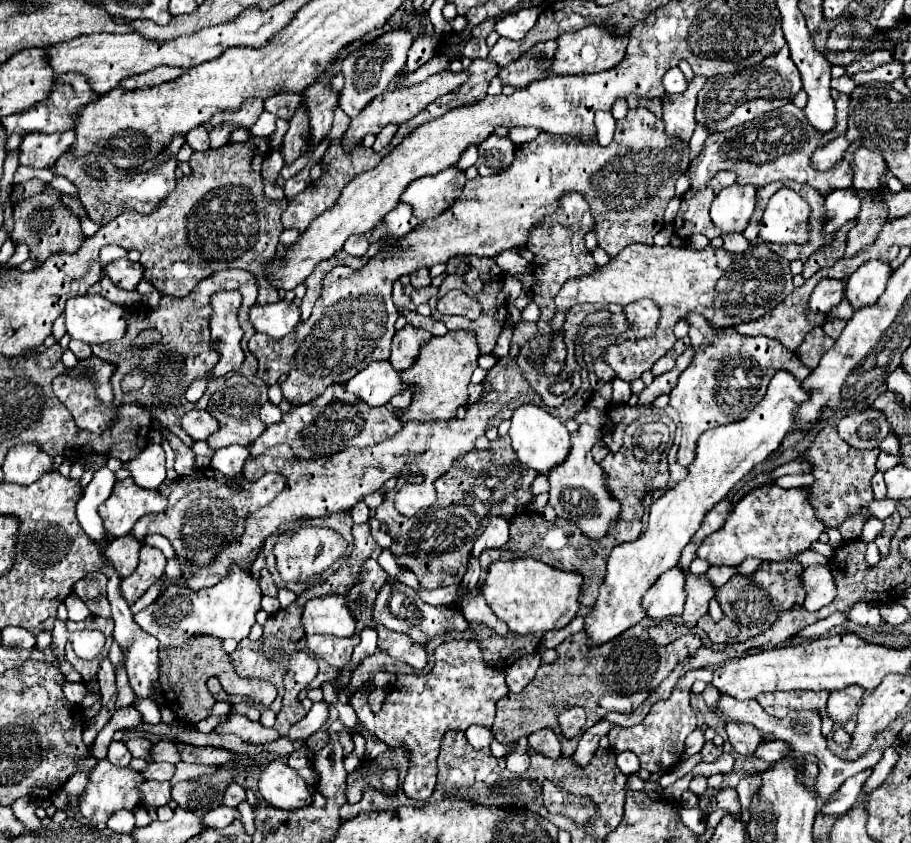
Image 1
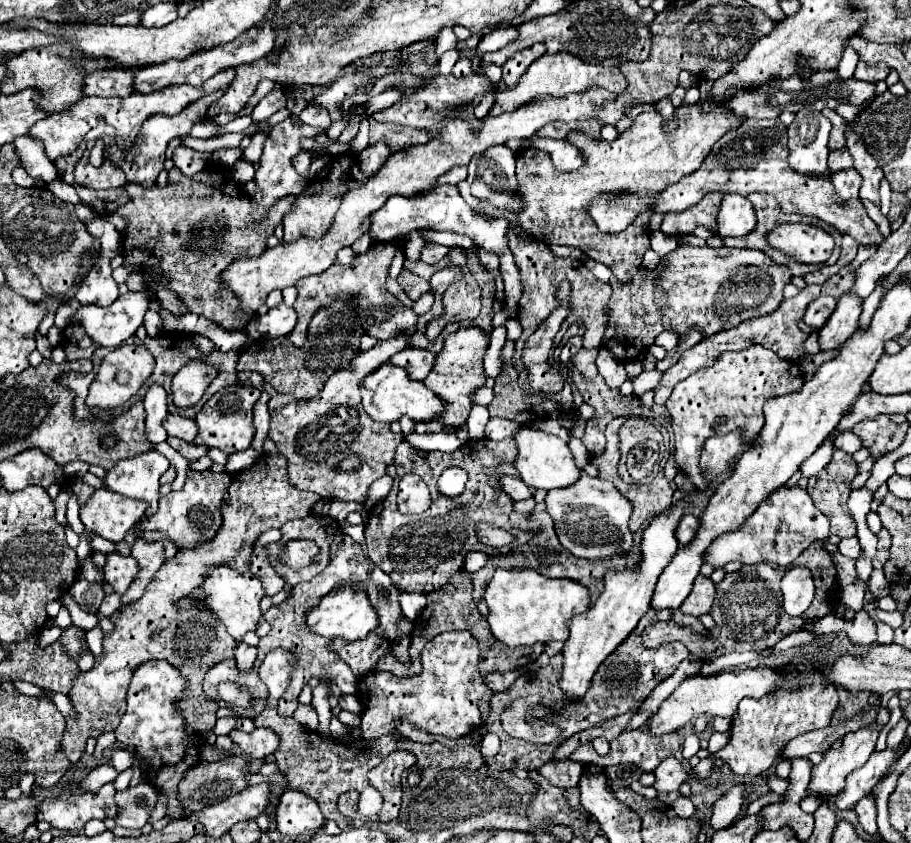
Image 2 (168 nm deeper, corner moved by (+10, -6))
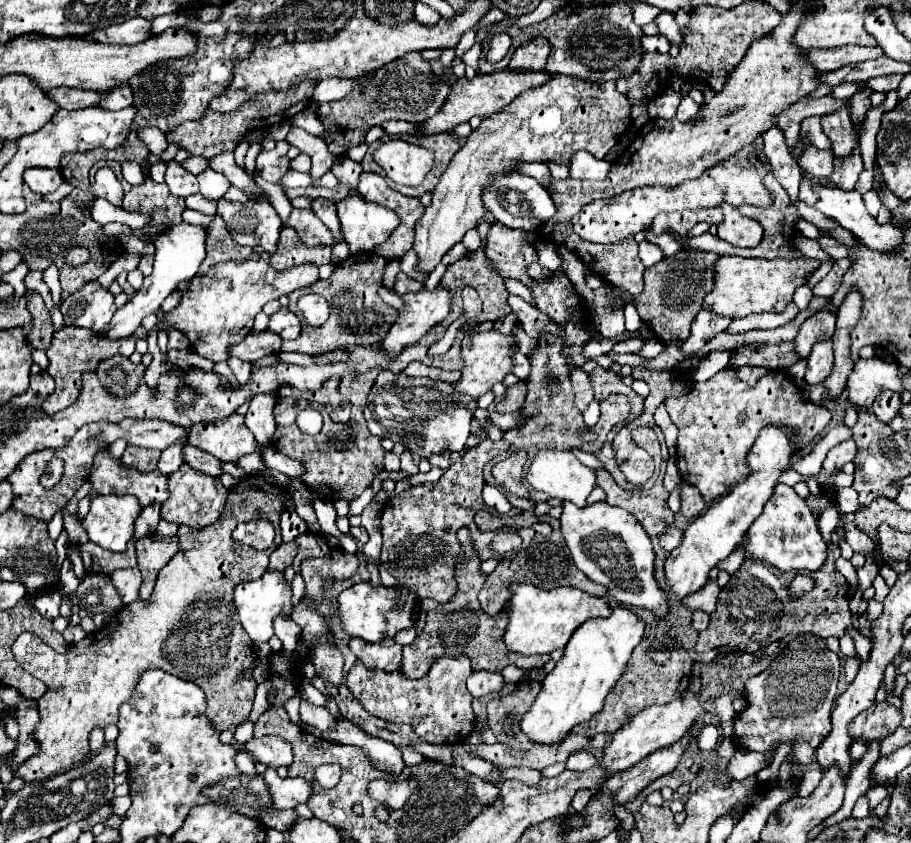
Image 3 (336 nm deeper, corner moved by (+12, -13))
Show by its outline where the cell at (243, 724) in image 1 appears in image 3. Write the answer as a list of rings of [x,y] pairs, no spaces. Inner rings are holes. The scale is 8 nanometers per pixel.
[[[264,735],[264,737],[254,737],[244,745],[244,749],[252,755],[254,761],[264,763],[266,767],[288,767],[292,763],[292,747],[286,739],[280,739],[276,735]]]

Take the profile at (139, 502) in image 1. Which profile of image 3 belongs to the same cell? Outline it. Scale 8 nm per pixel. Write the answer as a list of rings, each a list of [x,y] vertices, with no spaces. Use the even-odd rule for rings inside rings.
[[[98,495],[90,501],[90,511],[82,519],[82,527],[88,533],[90,541],[110,549],[110,551],[126,551],[126,543],[134,535],[134,521],[140,515],[142,507],[132,495]]]

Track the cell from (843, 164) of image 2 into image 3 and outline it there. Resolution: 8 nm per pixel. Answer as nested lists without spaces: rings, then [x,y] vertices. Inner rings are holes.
[[[808,147],[800,159],[800,167],[818,179],[828,179],[832,175],[832,165],[832,151],[820,151],[816,147]]]

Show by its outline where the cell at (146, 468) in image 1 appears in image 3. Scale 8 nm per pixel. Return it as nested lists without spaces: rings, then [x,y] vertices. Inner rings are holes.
[[[180,441],[180,443],[168,447],[168,449],[162,453],[162,457],[160,457],[158,465],[156,465],[156,469],[158,469],[162,475],[170,475],[170,473],[178,471],[178,467],[184,463],[184,459],[182,459],[182,445],[184,445],[184,443]]]

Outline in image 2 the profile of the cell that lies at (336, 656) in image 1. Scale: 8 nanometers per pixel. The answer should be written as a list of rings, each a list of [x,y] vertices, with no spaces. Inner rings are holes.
[[[370,634],[366,640],[358,640],[358,642],[336,638],[332,642],[332,650],[342,656],[342,660],[352,668],[356,676],[364,676],[366,672],[376,668],[382,656],[390,652],[390,644],[392,640],[378,634]]]

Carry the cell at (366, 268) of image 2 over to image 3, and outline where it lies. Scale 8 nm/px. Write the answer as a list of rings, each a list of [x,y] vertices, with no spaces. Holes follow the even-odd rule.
[[[368,251],[368,253],[356,253],[350,255],[346,261],[338,263],[334,267],[334,273],[328,279],[320,279],[310,287],[292,291],[290,297],[290,309],[296,309],[296,301],[304,293],[318,293],[324,299],[328,299],[330,305],[330,319],[320,325],[320,327],[308,327],[302,325],[302,333],[296,341],[292,343],[282,343],[282,351],[298,351],[298,353],[308,353],[308,355],[318,355],[322,351],[334,351],[334,347],[342,345],[356,345],[356,343],[378,343],[388,335],[388,319],[390,323],[396,319],[398,311],[390,305],[386,305],[378,289],[382,287],[382,277],[384,269],[388,265],[388,259]]]

